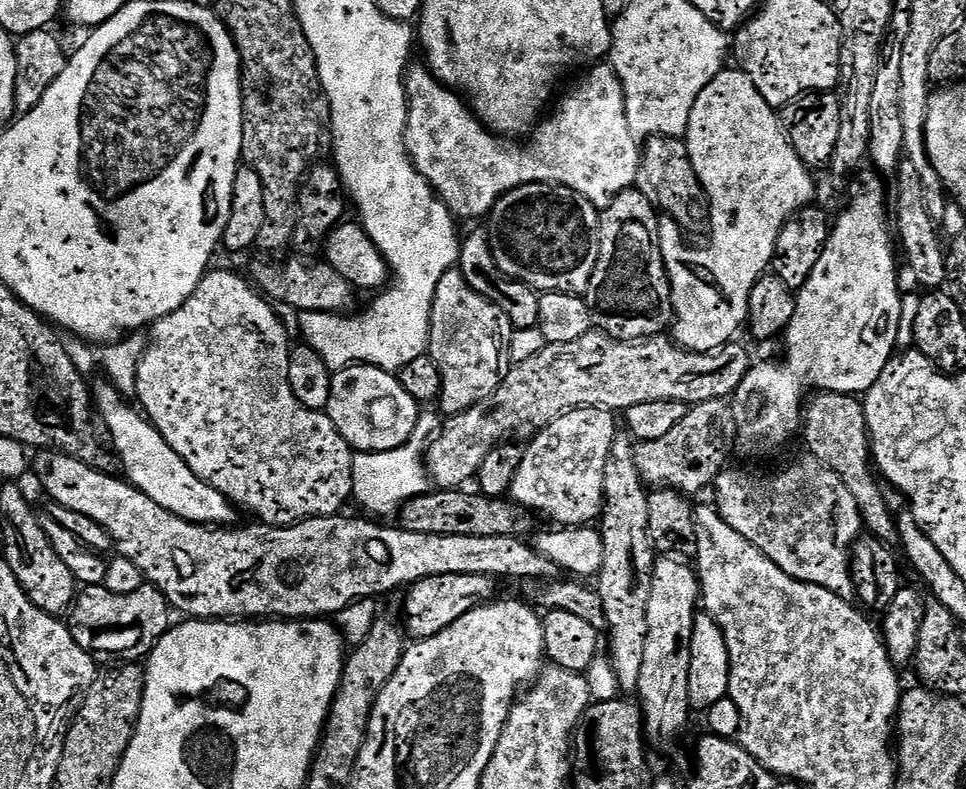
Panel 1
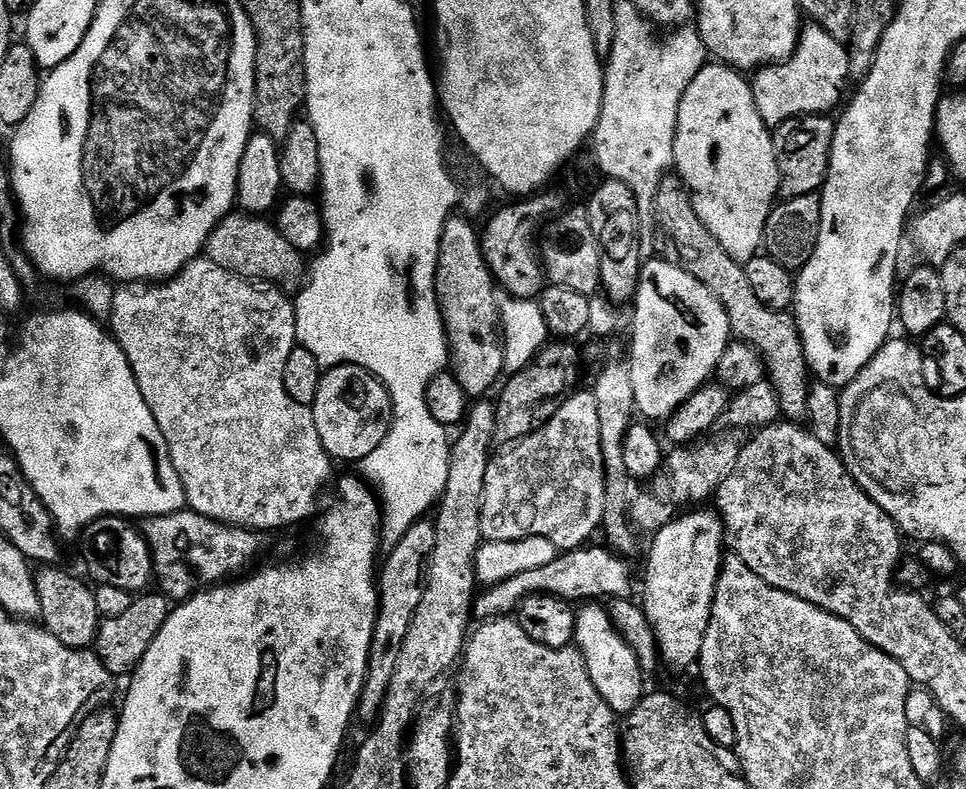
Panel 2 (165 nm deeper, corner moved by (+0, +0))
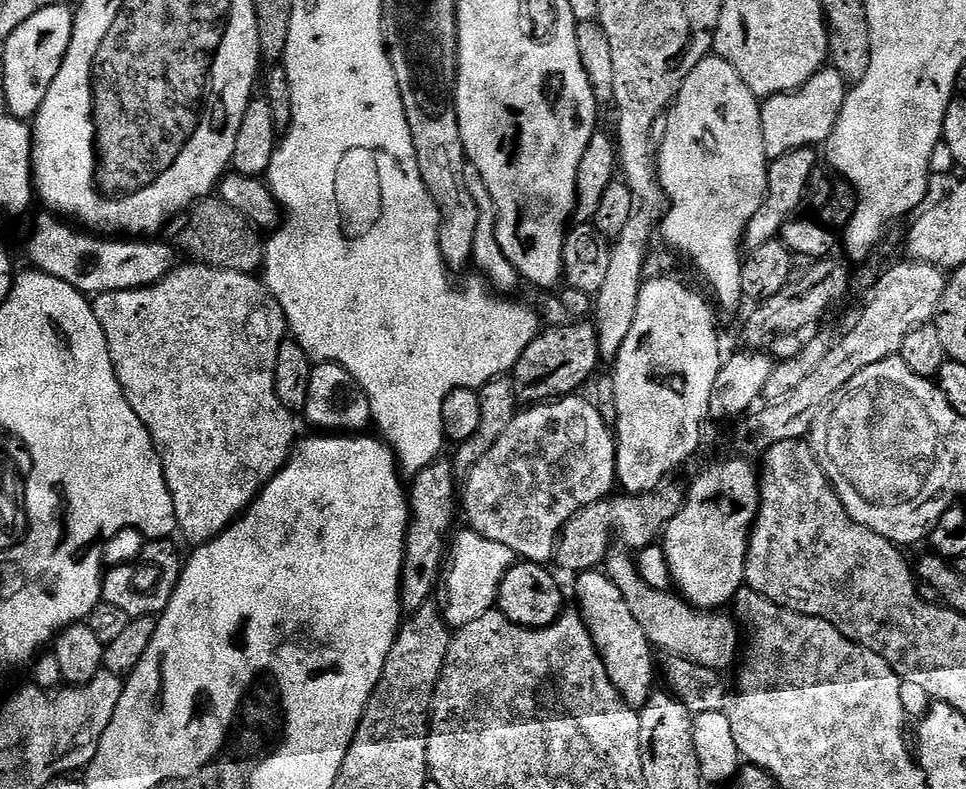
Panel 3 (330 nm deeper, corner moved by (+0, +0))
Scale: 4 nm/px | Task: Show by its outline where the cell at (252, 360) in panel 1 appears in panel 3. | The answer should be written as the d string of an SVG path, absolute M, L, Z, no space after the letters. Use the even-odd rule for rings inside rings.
M187 262L173 267L158 283L145 288L118 290L117 292L102 292L92 300L92 309L106 334L106 342L110 350L110 358L114 362L114 370L122 390L126 394L126 402L134 406L134 414L142 418L148 427L150 438L154 442L156 452L164 467L166 486L170 490L170 498L174 502L174 514L179 535L193 540L193 545L199 546L212 540L218 534L230 527L232 521L243 513L244 509L256 499L257 494L276 477L289 456L292 455L297 443L296 416L291 408L278 402L278 394L274 390L274 370L278 362L278 350L286 342L288 321L284 319L284 311L279 302L270 294L263 279L246 272L235 272L225 268L212 268L203 262Z

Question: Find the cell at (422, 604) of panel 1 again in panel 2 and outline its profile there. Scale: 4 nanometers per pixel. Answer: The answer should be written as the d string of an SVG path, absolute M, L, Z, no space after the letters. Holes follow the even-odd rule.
M611 547L575 548L573 552L560 552L554 562L546 566L526 570L515 578L506 578L506 582L485 587L474 601L474 616L477 621L508 618L519 609L524 601L532 596L553 596L559 600L577 602L604 602L618 598L633 599L638 592L638 576L632 573L627 559Z

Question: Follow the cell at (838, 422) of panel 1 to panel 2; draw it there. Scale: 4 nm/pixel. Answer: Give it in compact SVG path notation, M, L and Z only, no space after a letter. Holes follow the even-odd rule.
M669 174L660 184L654 202L655 223L660 223L664 231L664 240L668 243L671 259L684 268L698 282L702 282L722 302L732 327L732 336L739 343L755 348L764 362L766 379L774 386L780 403L780 415L785 421L800 422L809 415L808 391L810 387L810 369L808 359L804 356L804 343L800 341L800 327L791 311L776 311L768 308L758 300L754 289L750 286L745 265L739 260L730 258L706 230L702 218L698 218L698 210L694 210L692 197L679 175Z

